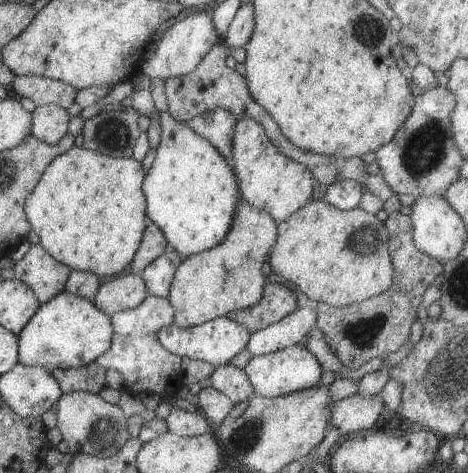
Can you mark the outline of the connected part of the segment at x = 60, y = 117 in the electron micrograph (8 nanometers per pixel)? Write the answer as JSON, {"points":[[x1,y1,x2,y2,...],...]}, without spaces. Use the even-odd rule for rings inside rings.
{"points":[[53,104,36,106,31,113,31,134,37,142,53,145,66,133,70,115]]}

